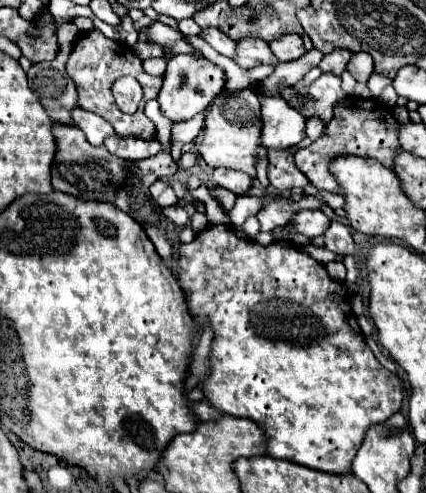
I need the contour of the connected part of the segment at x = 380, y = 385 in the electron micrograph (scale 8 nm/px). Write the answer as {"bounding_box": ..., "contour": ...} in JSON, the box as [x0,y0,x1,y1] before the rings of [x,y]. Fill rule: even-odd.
{"bounding_box":[178,225,404,475],"contour":[[[208,225],[202,233],[198,233],[194,237],[192,243],[188,245],[180,245],[180,265],[178,265],[178,283],[186,293],[186,301],[188,301],[188,309],[190,315],[194,315],[196,321],[212,321],[214,327],[214,343],[212,343],[212,355],[210,355],[210,363],[212,363],[212,373],[210,377],[202,383],[206,397],[210,399],[210,403],[220,409],[226,415],[234,415],[234,417],[246,417],[246,419],[254,419],[268,437],[268,455],[276,457],[276,459],[286,459],[316,471],[324,471],[324,473],[334,473],[334,475],[348,475],[352,473],[352,459],[356,457],[356,451],[360,449],[360,443],[364,441],[366,431],[372,425],[384,423],[388,421],[394,413],[400,411],[402,407],[402,399],[404,399],[404,391],[402,391],[402,383],[400,379],[390,373],[388,369],[384,369],[378,359],[374,357],[374,353],[370,351],[370,347],[364,341],[364,335],[360,331],[360,325],[356,321],[356,315],[350,307],[350,299],[352,293],[346,289],[344,283],[330,279],[330,275],[326,273],[324,265],[318,263],[314,257],[310,257],[306,251],[298,249],[292,241],[288,239],[280,239],[270,243],[268,247],[258,245],[254,239],[246,237],[246,239],[238,239],[232,231],[232,227],[220,227],[220,225]]]}

